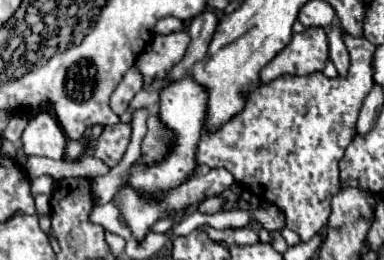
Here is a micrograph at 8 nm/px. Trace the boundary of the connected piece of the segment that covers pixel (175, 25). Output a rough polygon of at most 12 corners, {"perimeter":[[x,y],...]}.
{"perimeter":[[164,17],[156,23],[158,35],[170,35],[186,29],[184,21]]}

